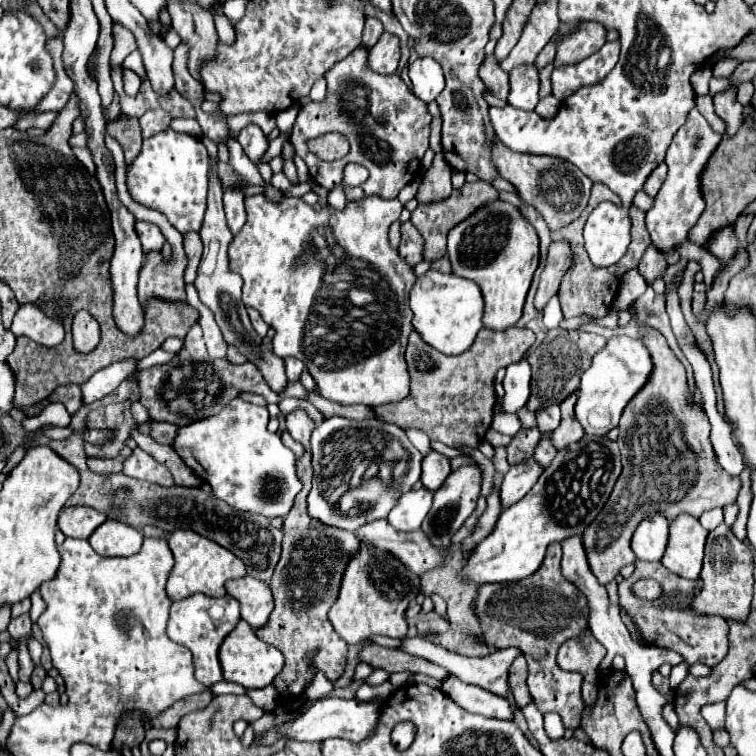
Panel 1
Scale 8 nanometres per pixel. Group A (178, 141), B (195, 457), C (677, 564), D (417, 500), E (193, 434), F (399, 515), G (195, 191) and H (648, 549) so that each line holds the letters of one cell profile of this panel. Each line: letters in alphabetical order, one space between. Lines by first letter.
A G
B E
C
D F
H

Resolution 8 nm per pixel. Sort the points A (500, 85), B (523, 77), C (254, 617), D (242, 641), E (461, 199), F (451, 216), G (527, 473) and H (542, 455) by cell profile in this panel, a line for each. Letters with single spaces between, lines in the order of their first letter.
A
B
C
D
E F
G
H

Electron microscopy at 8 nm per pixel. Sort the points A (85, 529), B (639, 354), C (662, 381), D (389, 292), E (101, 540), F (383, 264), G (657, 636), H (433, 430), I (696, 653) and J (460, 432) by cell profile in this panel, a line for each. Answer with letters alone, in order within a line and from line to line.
A
B
C
D F
E
G I
H J

